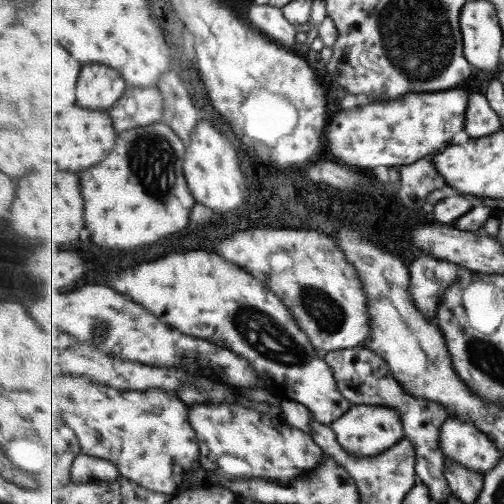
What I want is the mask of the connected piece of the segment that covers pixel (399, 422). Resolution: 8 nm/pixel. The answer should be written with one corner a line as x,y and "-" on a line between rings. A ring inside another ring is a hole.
354,405
351,410
335,420
331,429
337,434
340,444
352,456
379,456
395,447
405,438
404,420
396,408
377,405

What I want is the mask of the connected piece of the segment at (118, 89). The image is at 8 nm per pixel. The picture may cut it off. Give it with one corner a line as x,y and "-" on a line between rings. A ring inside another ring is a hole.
82,64
78,80
77,98
81,108
110,111
128,91
121,72
105,64

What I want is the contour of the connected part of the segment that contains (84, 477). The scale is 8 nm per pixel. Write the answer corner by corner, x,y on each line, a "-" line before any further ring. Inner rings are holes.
84,453
77,456
71,472
72,482
111,481
120,477
120,471
115,464

